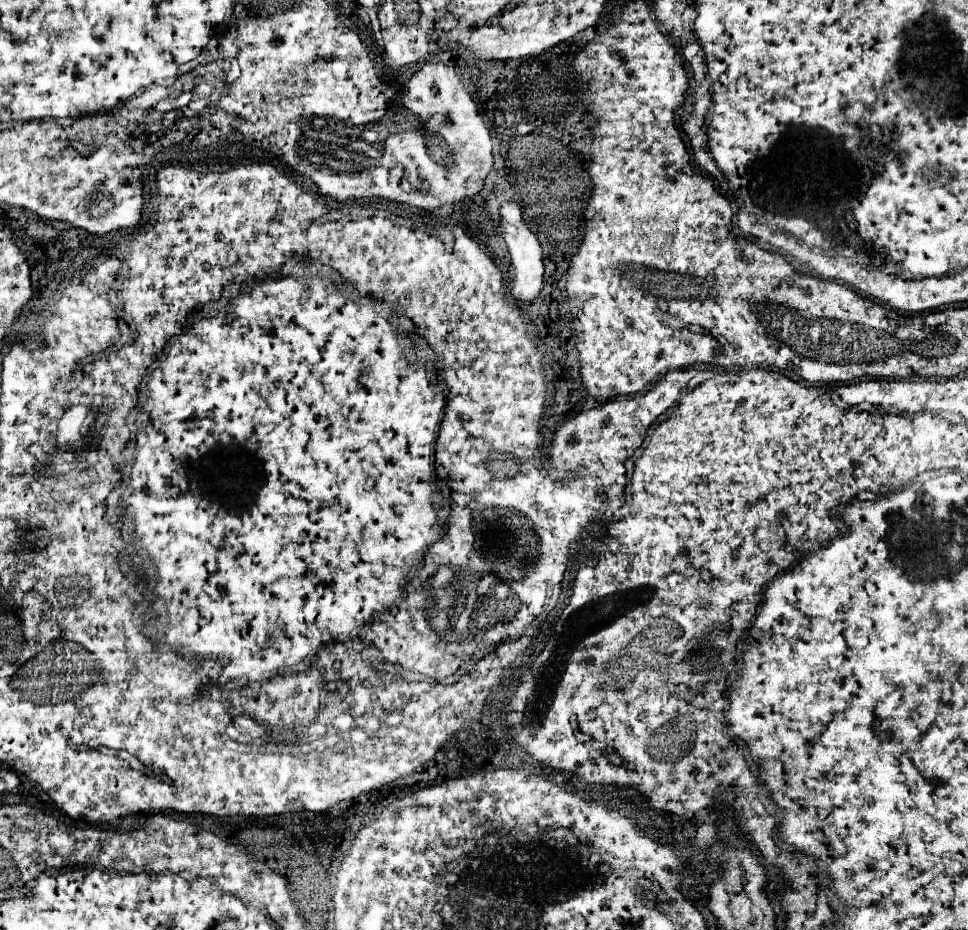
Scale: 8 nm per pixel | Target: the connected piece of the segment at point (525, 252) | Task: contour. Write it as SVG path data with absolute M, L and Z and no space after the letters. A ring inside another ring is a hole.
M507 201L501 207L501 229L503 229L503 239L507 241L509 247L509 255L511 255L511 263L515 269L515 283L513 283L513 297L519 299L521 303L533 303L543 287L543 251L541 251L541 243L537 243L539 239L529 231L529 227L525 225L525 221L521 219L521 215L517 213L517 203Z

